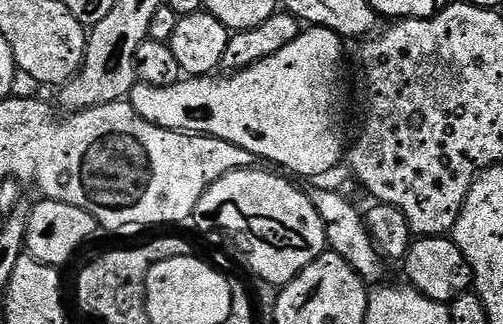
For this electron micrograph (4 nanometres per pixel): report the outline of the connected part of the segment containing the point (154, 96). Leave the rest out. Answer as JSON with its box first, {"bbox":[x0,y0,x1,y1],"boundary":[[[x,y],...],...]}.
{"bbox":[129,27,345,178],"boundary":[[[307,27],[299,32],[297,39],[293,39],[293,43],[287,44],[286,47],[281,47],[281,51],[277,51],[277,55],[269,55],[265,59],[261,59],[261,63],[253,63],[240,73],[223,75],[223,78],[219,78],[219,75],[187,77],[186,79],[180,79],[177,83],[173,83],[169,87],[153,87],[152,85],[136,84],[135,88],[131,90],[129,104],[137,111],[137,115],[141,115],[149,123],[153,123],[157,127],[178,129],[181,133],[202,133],[208,137],[225,139],[237,147],[245,147],[245,151],[257,155],[264,162],[272,161],[273,164],[280,165],[280,167],[275,166],[280,170],[288,169],[288,171],[283,170],[288,174],[296,173],[296,175],[291,174],[296,178],[323,177],[342,157],[343,160],[345,157],[345,145],[343,149],[343,105],[339,102],[339,96],[343,93],[343,85],[339,82],[343,77],[343,45],[345,45],[344,38],[338,37],[333,31]]]}

